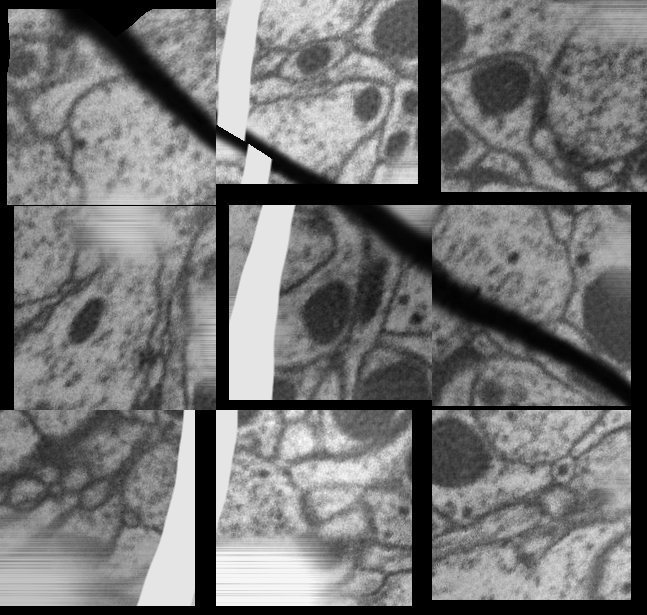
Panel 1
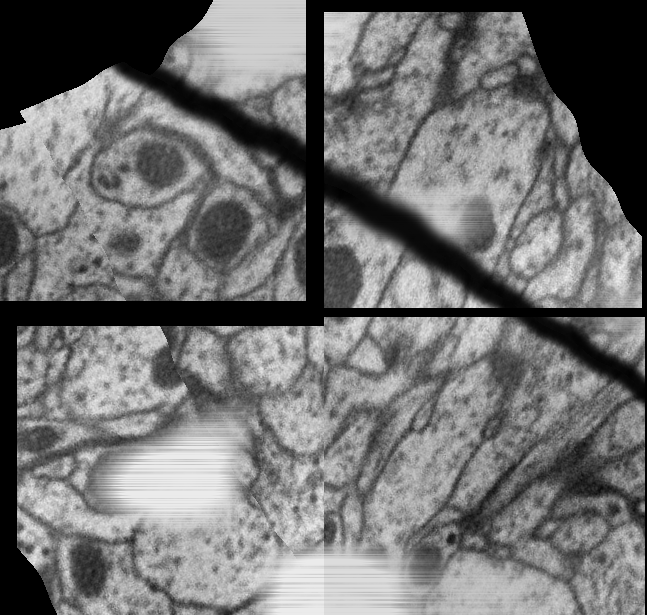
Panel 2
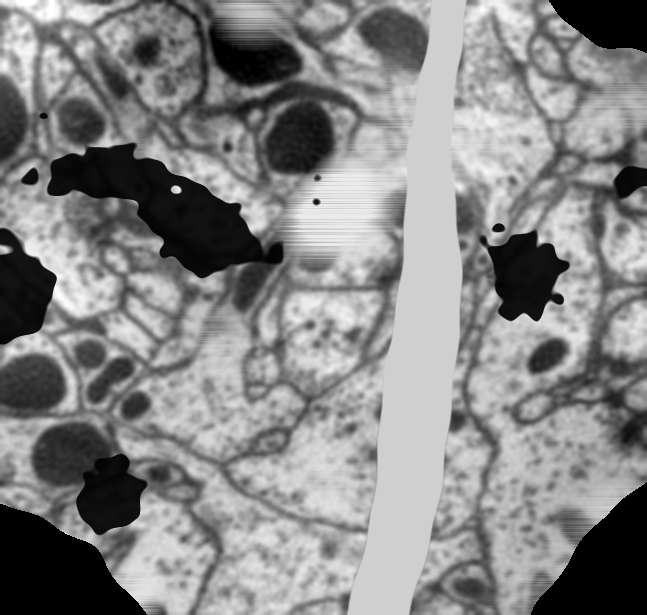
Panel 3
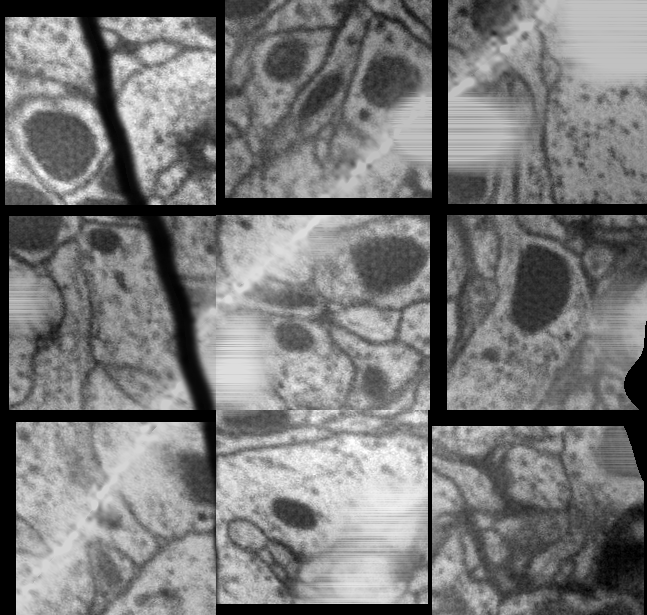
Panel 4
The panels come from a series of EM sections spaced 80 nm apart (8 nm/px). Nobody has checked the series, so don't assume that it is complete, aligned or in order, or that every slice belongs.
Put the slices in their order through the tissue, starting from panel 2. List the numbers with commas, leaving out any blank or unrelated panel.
2, 1, 3, 4

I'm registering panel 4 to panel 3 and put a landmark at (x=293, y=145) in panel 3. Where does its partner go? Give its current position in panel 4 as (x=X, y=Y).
(x=377, y=261)

